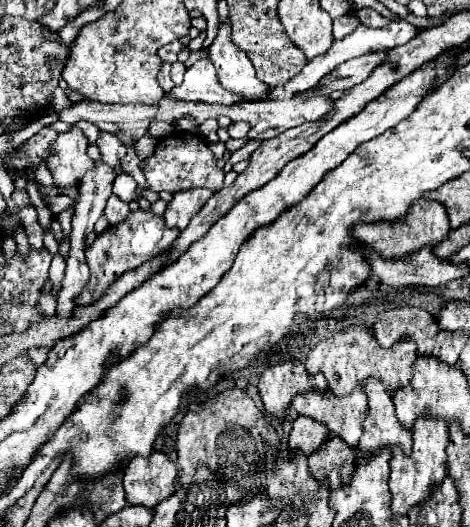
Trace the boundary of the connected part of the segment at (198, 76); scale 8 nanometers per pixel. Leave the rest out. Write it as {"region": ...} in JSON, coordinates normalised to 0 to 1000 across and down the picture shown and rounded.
{"region":[[[443,110],[417,114],[391,140],[391,156],[370,163],[357,175],[357,186],[370,190],[409,190],[409,194],[451,194],[451,197],[506,197],[519,182],[502,182],[468,163],[460,148],[460,129]]]}

